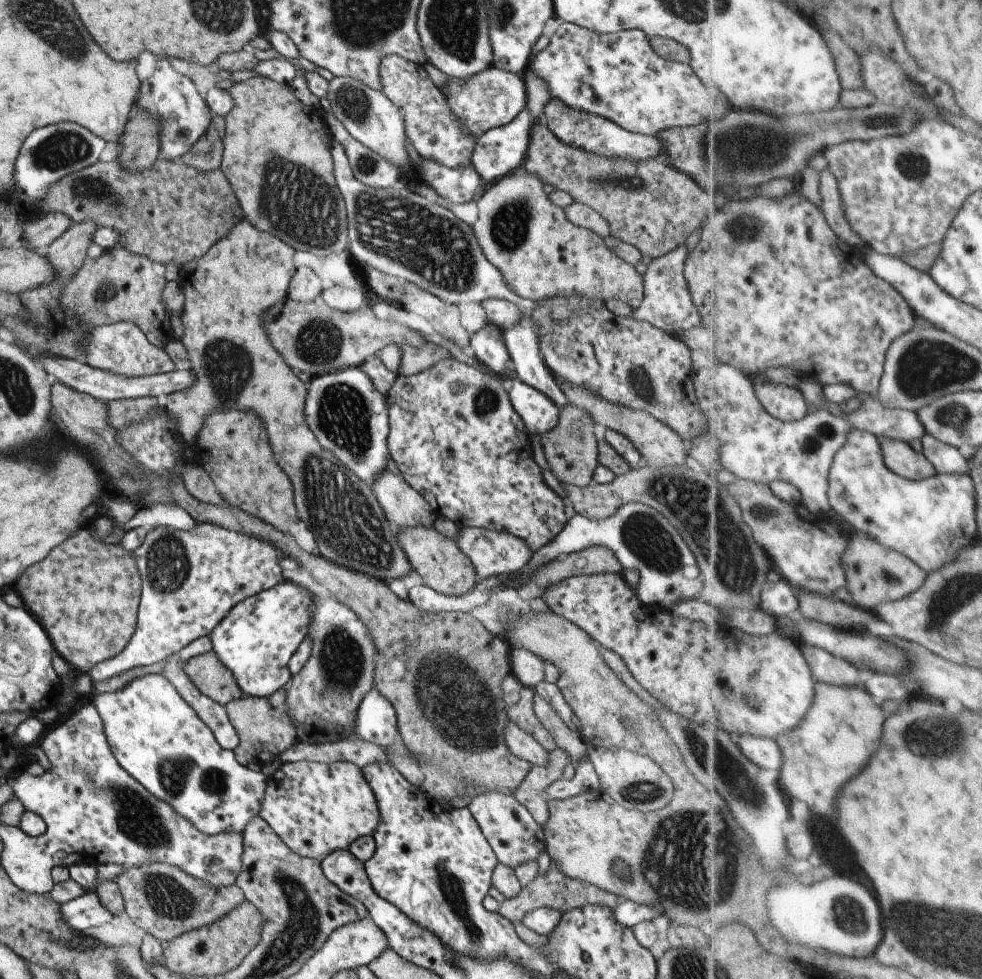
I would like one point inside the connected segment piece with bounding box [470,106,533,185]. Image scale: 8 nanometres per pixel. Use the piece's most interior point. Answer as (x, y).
(497, 152)

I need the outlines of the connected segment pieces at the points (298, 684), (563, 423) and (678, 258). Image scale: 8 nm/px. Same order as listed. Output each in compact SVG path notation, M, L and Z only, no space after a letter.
M303 587L306 591L311 591L314 596L314 608L312 609L312 621L308 624L306 635L312 640L312 647L305 661L305 664L299 669L299 672L296 672L291 678L288 680L287 685L285 686L285 700L284 700L284 714L289 717L292 722L292 726L296 729L296 742L299 743L307 743L308 745L316 745L316 744L325 744L325 743L334 743L337 741L359 741L354 740L354 722L357 716L357 711L359 708L359 703L363 696L367 694L372 687L374 686L374 664L376 659L376 648L372 641L372 636L370 632L367 630L367 627L364 625L363 621L360 621L358 616L355 616L355 613L347 608L343 603L334 602L333 600L329 600L324 598L323 596L319 596L314 592L314 590L310 590L307 587Z
M567 403L560 409L557 424L550 430L539 435L539 440L550 472L559 484L573 485L583 488L592 483L592 472L598 465L596 440L593 435L595 423L583 409Z
M684 243L660 257L651 259L646 272L642 276L642 299L639 306L636 306L629 316L632 319L649 323L675 338L681 337L687 331L700 325L700 314L690 299L688 286L682 275L686 253Z

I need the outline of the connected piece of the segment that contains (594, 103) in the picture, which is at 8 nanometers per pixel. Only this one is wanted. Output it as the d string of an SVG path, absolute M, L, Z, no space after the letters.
M562 23L553 36L549 39L548 44L541 51L533 55L528 62L525 73L535 73L540 76L546 83L550 92L550 98L555 97L559 99L561 103L565 103L569 108L575 109L576 111L585 111L597 116L602 116L612 123L617 124L626 131L632 133L641 133L642 135L652 136L658 134L663 129L671 127L684 127L704 123L709 119L722 119L729 111L729 102L727 97L723 96L721 89L715 87L710 89L706 87L699 79L695 76L693 69L689 64L683 64L677 61L661 58L652 48L648 37L644 32L637 29L627 29L621 32L611 34L595 34L594 32L588 31L583 27L577 26L571 23Z

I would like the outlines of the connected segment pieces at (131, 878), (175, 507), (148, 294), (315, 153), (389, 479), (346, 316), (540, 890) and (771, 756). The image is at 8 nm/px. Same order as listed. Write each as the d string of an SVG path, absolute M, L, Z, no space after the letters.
M167 863L126 867L114 881L131 922L141 927L143 933L163 941L213 922L244 901L243 891L237 885L214 887Z
M161 501L154 505L139 507L138 511L123 527L125 531L135 527L144 528L146 531L157 527L184 531L194 527L194 524L194 520L178 503Z
M117 244L103 250L96 259L85 261L64 284L58 302L65 313L91 325L132 322L144 332L151 344L163 349L173 339L170 314L165 310L161 298L165 285L165 279L152 260L129 252Z
M255 76L226 87L233 106L224 116L219 169L237 197L243 220L258 231L277 237L293 250L311 252L315 256L347 248L347 210L336 188L330 155L331 136L324 127L320 109L299 102L288 82L276 82L268 77Z
M383 471L369 485L384 517L392 524L393 531L407 527L431 527L436 516L424 498L401 477Z
M321 298L310 301L283 300L271 308L267 308L261 316L263 330L267 338L271 340L273 348L280 354L283 362L294 372L309 375L311 378L329 374L333 371L343 370L349 367L359 367L367 359L376 356L379 350L387 344L409 345L421 348L427 344L417 332L404 327L395 321L379 319L371 311L370 307L361 307L354 311L338 311L326 305Z
M550 860L549 866L541 876L535 876L522 889L510 899L505 899L501 903L499 913L505 917L511 924L520 922L521 916L527 911L547 907L558 910L561 914L568 910L583 906L583 905L601 905L613 909L616 906L617 897L611 893L599 889L591 883L575 880L573 877L566 877L566 874L560 869L559 862Z
M755 735L737 736L736 740L743 754L757 766L781 770L783 755L775 740Z

